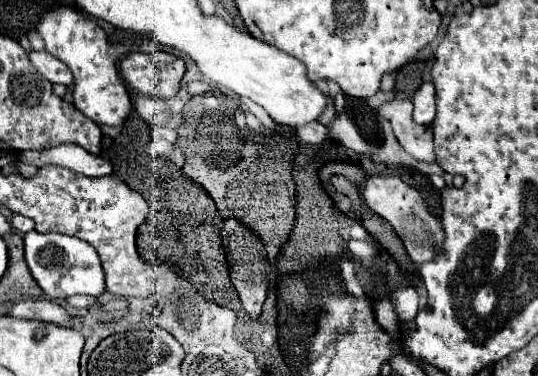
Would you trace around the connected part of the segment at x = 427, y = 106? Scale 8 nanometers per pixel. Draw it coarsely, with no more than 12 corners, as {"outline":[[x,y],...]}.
{"outline":[[425,81],[415,93],[415,121],[435,119],[435,87]]}

